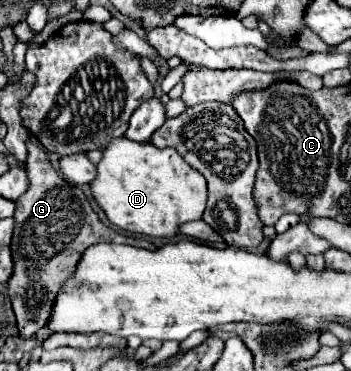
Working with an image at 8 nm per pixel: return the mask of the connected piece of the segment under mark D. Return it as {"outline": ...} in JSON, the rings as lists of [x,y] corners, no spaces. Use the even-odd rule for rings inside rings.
{"outline":[[[118,137],[116,141],[110,141],[108,149],[104,151],[102,161],[98,163],[98,177],[92,181],[92,193],[98,201],[98,205],[104,209],[110,223],[116,227],[140,233],[148,237],[176,237],[180,233],[180,225],[186,221],[202,219],[202,213],[206,209],[208,201],[208,189],[206,179],[192,169],[172,147],[158,149],[152,143],[136,143],[126,137]]]}

